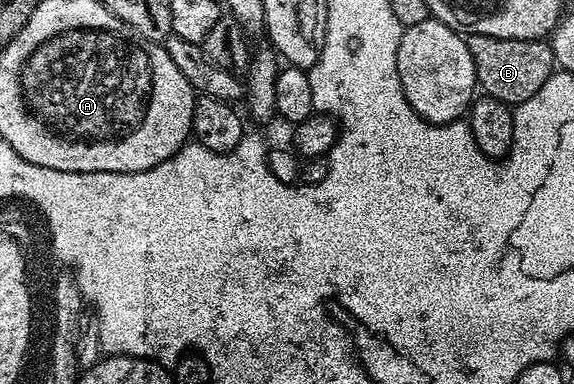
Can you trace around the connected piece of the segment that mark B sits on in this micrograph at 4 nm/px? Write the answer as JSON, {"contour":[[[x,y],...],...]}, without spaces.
{"contour":[[[470,34],[466,36],[466,45],[472,54],[477,87],[485,95],[509,106],[517,106],[532,98],[532,94],[536,94],[556,71],[554,49],[545,39],[505,40]]]}

